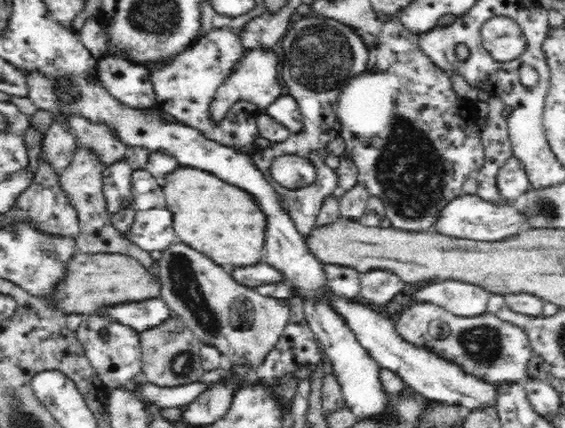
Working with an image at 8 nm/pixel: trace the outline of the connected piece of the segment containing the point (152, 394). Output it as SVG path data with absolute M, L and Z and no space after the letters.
M198 382L189 383L178 387L158 387L154 384L139 384L133 392L138 395L142 402L150 400L164 409L183 408L202 394L208 385L202 385Z

